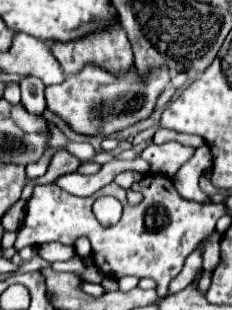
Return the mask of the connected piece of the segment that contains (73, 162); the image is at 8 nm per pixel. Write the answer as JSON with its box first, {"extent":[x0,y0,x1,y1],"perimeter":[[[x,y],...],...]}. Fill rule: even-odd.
{"extent":[29,150,79,184],"perimeter":[[[59,150],[53,160],[51,160],[51,166],[47,170],[45,176],[41,178],[33,178],[29,180],[29,184],[49,184],[49,182],[55,182],[59,176],[63,174],[71,174],[79,168],[79,160],[75,156],[71,156],[67,150]]]}

